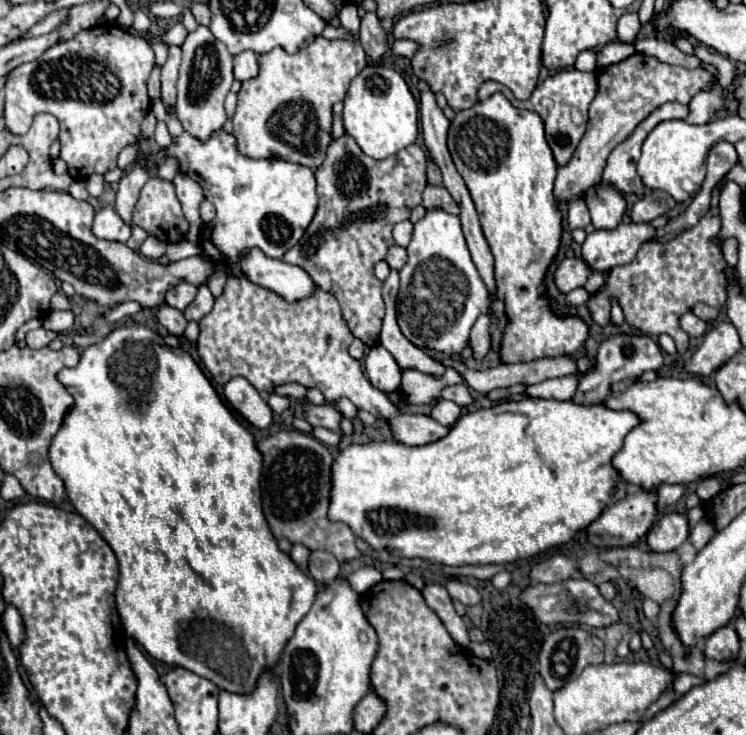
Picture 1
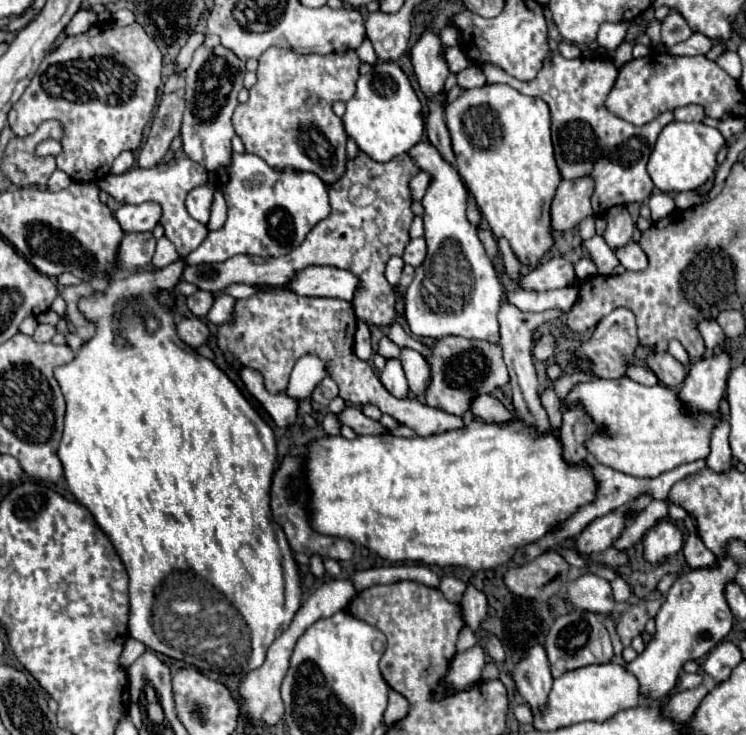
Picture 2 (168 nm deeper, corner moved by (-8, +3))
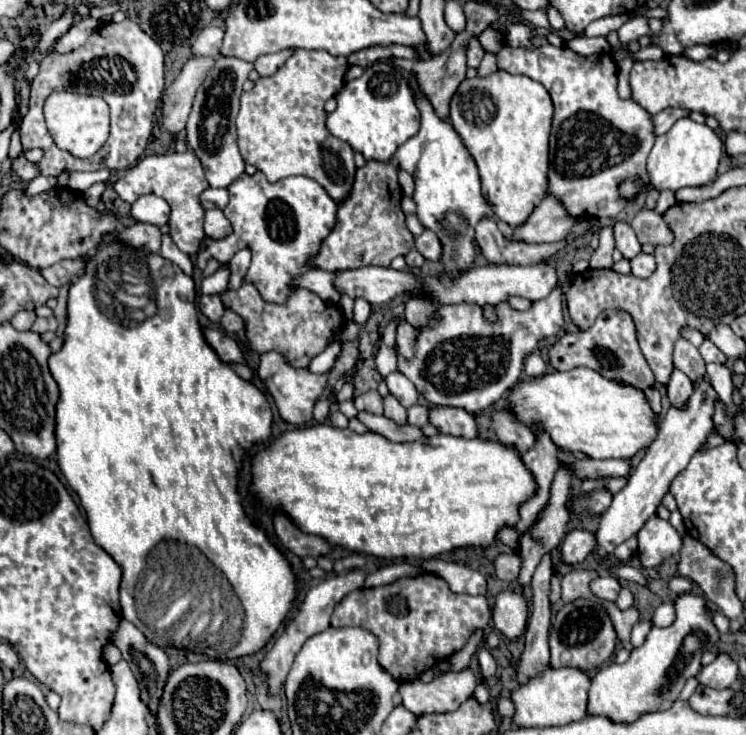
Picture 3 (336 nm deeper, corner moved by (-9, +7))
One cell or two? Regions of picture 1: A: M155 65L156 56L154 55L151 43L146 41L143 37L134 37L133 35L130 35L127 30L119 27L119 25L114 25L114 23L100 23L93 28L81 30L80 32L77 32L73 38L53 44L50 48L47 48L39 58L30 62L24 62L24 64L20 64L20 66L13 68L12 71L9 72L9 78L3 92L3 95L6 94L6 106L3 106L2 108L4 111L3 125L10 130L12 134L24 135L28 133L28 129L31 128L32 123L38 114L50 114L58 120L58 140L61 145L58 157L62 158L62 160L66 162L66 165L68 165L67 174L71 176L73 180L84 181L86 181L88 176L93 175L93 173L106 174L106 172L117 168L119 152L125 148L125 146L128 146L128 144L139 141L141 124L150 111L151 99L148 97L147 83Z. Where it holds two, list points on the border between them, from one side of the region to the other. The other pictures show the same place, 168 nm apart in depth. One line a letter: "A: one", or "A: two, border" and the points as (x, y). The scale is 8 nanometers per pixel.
A: one

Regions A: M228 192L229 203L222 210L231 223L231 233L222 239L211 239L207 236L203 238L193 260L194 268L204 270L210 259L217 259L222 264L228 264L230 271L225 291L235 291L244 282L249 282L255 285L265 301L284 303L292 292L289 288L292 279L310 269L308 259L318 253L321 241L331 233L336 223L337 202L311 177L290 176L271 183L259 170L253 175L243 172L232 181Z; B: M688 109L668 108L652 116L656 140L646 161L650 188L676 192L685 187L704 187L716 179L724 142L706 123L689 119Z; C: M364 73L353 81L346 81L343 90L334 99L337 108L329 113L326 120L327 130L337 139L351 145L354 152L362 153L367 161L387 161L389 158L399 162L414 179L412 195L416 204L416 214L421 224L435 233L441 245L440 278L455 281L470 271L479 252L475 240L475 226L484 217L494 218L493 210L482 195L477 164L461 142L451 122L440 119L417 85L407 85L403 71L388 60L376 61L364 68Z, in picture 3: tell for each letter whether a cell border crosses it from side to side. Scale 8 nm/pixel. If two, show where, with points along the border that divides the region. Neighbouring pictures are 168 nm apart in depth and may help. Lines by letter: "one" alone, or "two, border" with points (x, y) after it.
A: two, border (228, 263), (241, 248), (248, 248), (251, 257), (244, 276), (246, 281)
B: two, border (687, 118), (679, 118), (665, 132), (656, 136)
C: two, border (413, 87), (415, 104), (420, 114), (419, 127), (417, 132), (394, 152), (394, 157)

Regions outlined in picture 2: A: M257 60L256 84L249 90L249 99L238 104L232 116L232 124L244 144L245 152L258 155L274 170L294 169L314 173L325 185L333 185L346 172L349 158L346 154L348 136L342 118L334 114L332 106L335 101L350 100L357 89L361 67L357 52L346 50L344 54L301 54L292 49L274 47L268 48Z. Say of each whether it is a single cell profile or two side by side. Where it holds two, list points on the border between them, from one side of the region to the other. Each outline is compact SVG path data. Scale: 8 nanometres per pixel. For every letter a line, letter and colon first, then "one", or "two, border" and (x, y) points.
A: one

